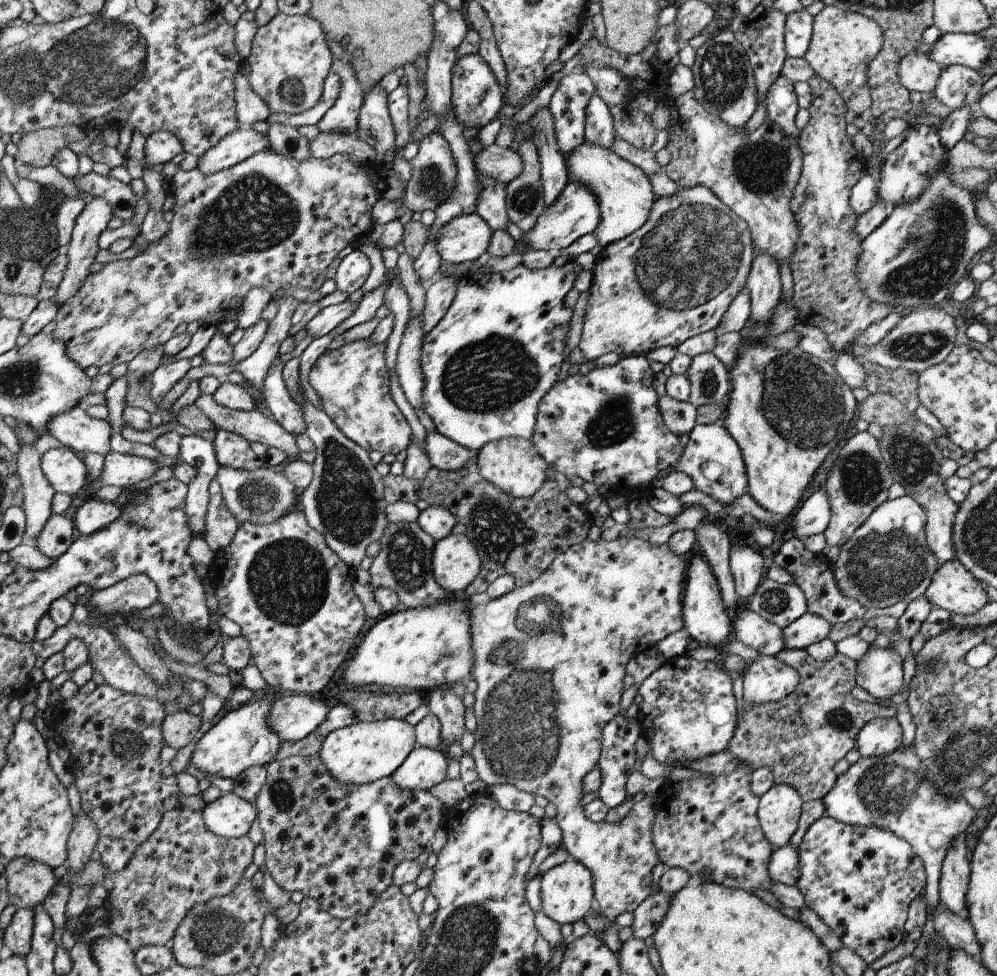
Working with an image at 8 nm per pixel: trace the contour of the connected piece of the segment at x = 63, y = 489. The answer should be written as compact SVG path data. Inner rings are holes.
M68 447L50 449L41 456L41 469L56 493L74 496L88 478L84 462Z

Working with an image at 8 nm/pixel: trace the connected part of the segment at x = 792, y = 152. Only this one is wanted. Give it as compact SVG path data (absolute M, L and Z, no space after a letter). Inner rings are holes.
M693 90L670 100L668 109L671 119L666 128L669 140L665 148L672 158L664 170L670 180L680 189L696 185L707 186L728 208L748 223L756 255L759 252L767 252L777 260L779 266L783 262L789 264L789 256L793 255L799 237L797 220L789 208L803 165L802 151L797 143L788 138L780 126L770 119L765 120L758 130L751 133L745 128L736 129L728 126L723 120L710 114L696 100Z

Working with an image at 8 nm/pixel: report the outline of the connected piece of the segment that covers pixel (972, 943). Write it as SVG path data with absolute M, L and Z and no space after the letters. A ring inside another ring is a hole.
M940 902L934 914L934 928L946 939L948 948L963 949L977 959L981 953L980 943L975 937L973 926L968 920L962 919L956 913L948 910Z

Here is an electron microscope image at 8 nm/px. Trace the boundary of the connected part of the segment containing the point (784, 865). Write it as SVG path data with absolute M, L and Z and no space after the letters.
M790 844L772 851L767 873L772 882L795 885L799 877L799 850Z

